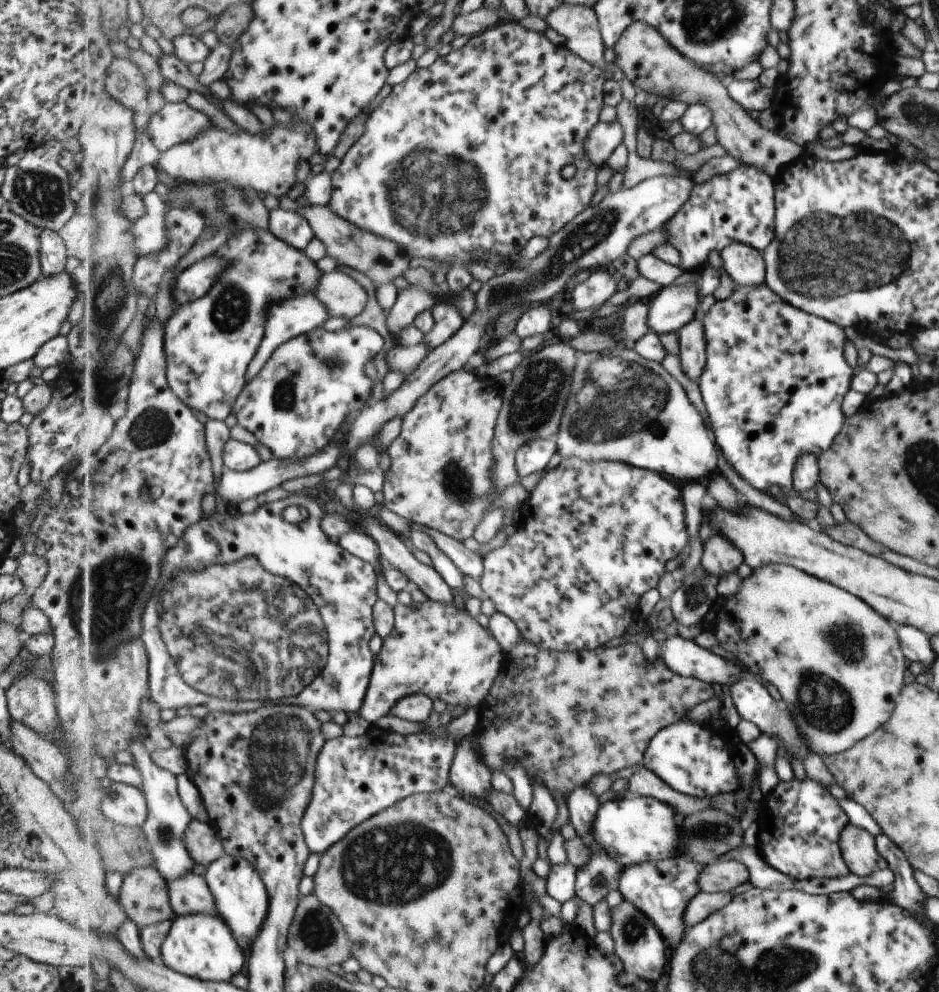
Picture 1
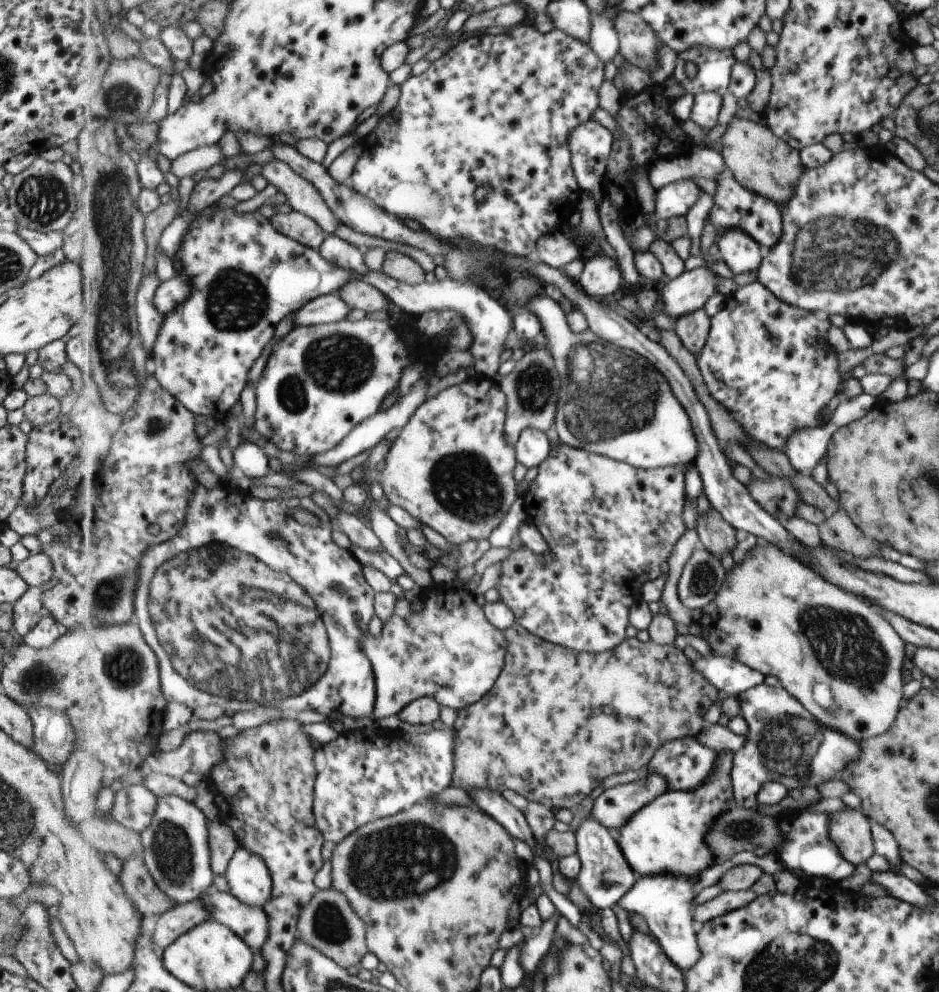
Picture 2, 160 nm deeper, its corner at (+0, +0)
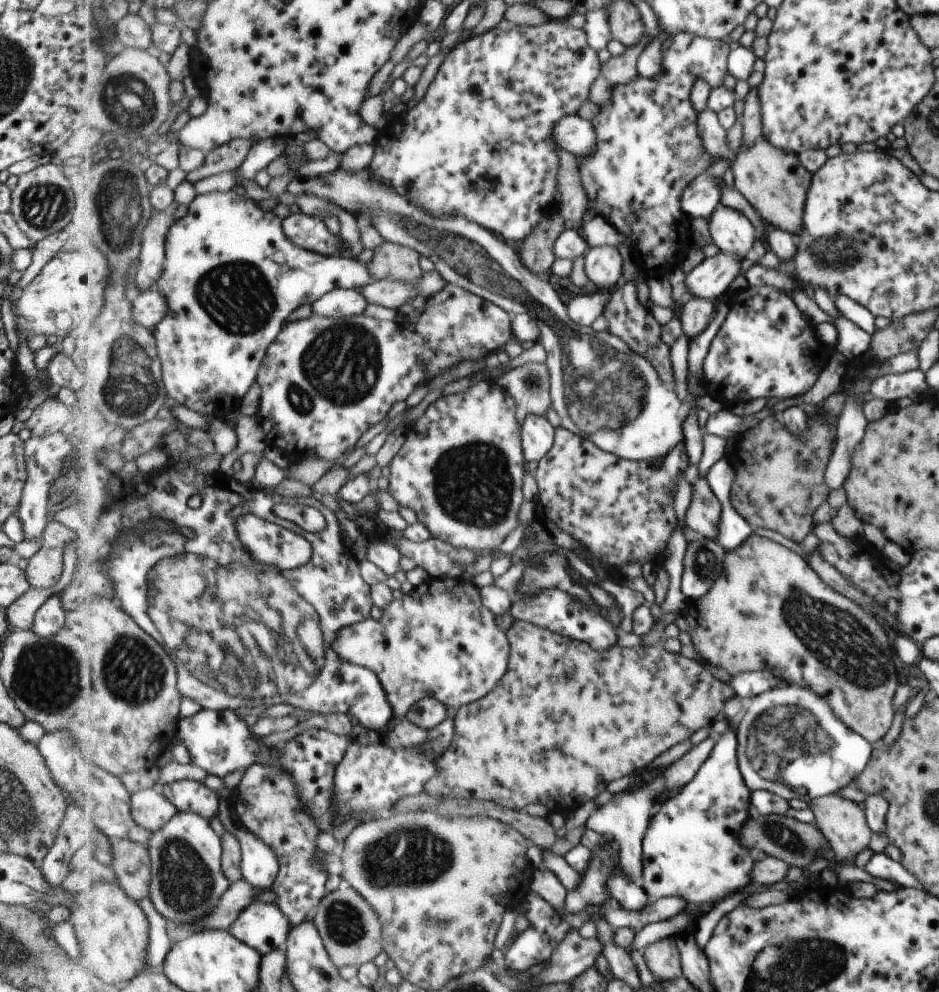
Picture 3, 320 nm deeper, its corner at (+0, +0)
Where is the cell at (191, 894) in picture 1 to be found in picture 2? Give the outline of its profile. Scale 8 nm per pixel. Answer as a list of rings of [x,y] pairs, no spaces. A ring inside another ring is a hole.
[[[214,888],[201,900],[211,909],[215,921],[235,931],[253,950],[262,950],[269,940],[270,918],[263,907],[244,905],[235,895]]]

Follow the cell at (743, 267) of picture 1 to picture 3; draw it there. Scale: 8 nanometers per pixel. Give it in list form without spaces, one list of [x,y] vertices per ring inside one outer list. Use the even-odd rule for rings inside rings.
[[[723,204],[710,216],[710,233],[721,251],[742,259],[751,250],[753,238],[758,236],[743,211]]]

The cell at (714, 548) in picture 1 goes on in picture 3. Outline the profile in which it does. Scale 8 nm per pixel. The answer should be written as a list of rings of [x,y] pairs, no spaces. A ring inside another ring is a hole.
[[[700,476],[692,487],[691,503],[685,514],[685,522],[700,536],[718,542],[721,520],[722,502],[711,488],[708,478]]]

